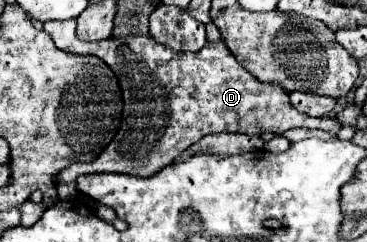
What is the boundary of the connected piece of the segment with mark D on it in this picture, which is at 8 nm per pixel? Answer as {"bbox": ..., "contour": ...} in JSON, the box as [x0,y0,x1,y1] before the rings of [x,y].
{"bbox":[44,20,342,200],"contour":[[[72,20],[68,22],[44,22],[44,30],[52,36],[54,44],[70,54],[92,54],[102,58],[112,72],[118,76],[120,88],[122,88],[122,100],[124,100],[124,112],[120,128],[114,136],[114,140],[94,158],[92,162],[74,162],[66,170],[60,170],[54,176],[54,184],[58,190],[60,200],[70,200],[76,194],[76,178],[80,174],[96,174],[96,172],[122,172],[132,176],[152,176],[156,170],[164,168],[168,162],[178,158],[186,148],[196,144],[206,134],[216,132],[242,132],[248,136],[260,136],[264,132],[272,134],[284,134],[290,128],[302,126],[302,128],[320,128],[326,132],[336,134],[342,126],[336,116],[328,118],[312,118],[302,112],[298,112],[290,102],[286,92],[278,86],[278,82],[260,82],[254,78],[246,68],[238,64],[238,60],[232,56],[224,40],[208,40],[204,44],[204,50],[198,52],[172,52],[166,46],[160,46],[150,36],[136,36],[126,40],[124,38],[106,38],[98,42],[84,42],[76,36],[76,30],[72,28]]]}

